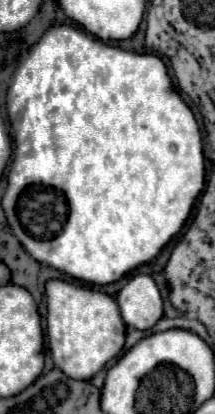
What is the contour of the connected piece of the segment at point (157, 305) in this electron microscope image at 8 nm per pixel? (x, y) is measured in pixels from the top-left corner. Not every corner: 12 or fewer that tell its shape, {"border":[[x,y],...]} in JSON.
{"border":[[147,274],[117,294],[125,324],[149,330],[163,316],[163,298]]}

